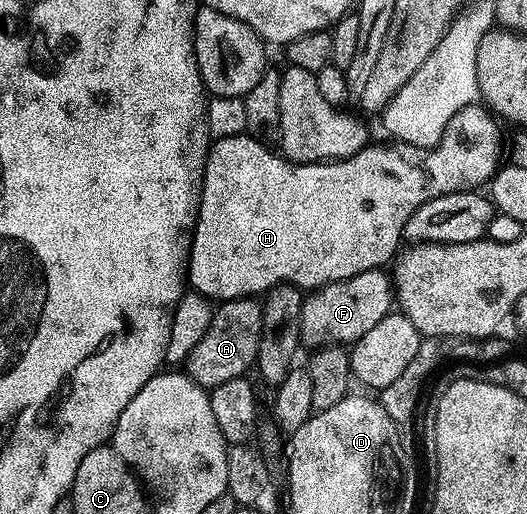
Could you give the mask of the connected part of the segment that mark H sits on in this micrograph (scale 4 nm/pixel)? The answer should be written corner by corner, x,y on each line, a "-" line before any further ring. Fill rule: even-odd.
474,105
462,109
448,123
442,139
437,146
430,150
423,150
411,144
398,141
386,141
362,147
356,155
338,161
324,161
321,163
292,163
283,158
282,154
270,151
266,142
252,139
250,135
234,135
224,139
215,139
207,153
207,164
203,170
203,192
199,198
199,215
195,219
195,229
191,232
191,250
187,257
185,268
186,278
189,280
193,291
208,301
226,301
230,299
245,299
259,297
276,287
278,283
289,283
300,289
318,289
345,281
357,273
365,273
376,269
383,269
396,258
403,239
403,226
405,221
423,203
448,195
454,191
465,191
478,188
478,183
486,184
501,167
499,161
499,135
491,121
492,114
481,105

